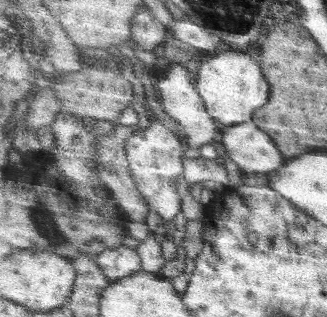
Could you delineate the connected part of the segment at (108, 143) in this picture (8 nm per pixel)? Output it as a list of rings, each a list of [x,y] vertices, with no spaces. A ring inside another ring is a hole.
[[[141,124],[126,126],[120,125],[118,133],[115,135],[100,134],[98,141],[100,144],[100,152],[98,152],[98,171],[104,184],[111,191],[118,202],[122,206],[122,210],[127,213],[127,219],[133,222],[146,223],[149,220],[149,203],[137,188],[137,181],[134,177],[133,171],[130,169],[130,162],[128,160],[128,140],[141,128]]]

